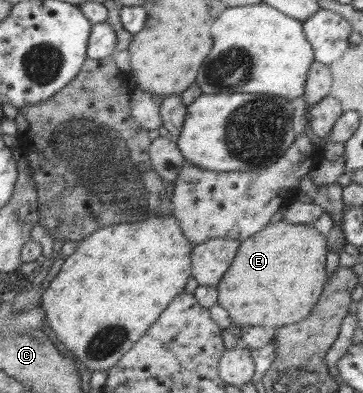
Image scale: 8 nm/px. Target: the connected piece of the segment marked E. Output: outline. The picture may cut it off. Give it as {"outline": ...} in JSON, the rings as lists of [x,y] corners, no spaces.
{"outline":[[[285,219],[268,224],[262,231],[244,239],[217,285],[218,303],[228,311],[233,325],[278,328],[287,324],[297,324],[297,321],[305,319],[317,303],[324,289],[323,285],[327,284],[326,243],[327,235],[316,231],[311,225],[291,225]]]}

